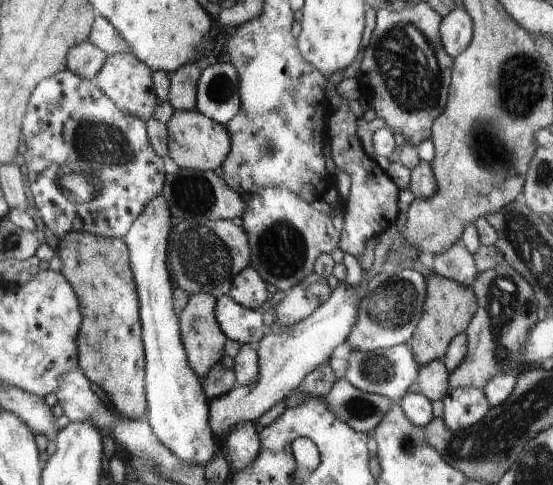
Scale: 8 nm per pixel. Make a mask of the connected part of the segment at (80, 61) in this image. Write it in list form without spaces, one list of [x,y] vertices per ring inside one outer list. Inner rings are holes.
[[[88,39],[82,44],[75,45],[67,56],[66,69],[79,74],[79,77],[86,78],[89,81],[97,79],[103,64],[106,63],[106,53],[102,49],[93,45]]]

